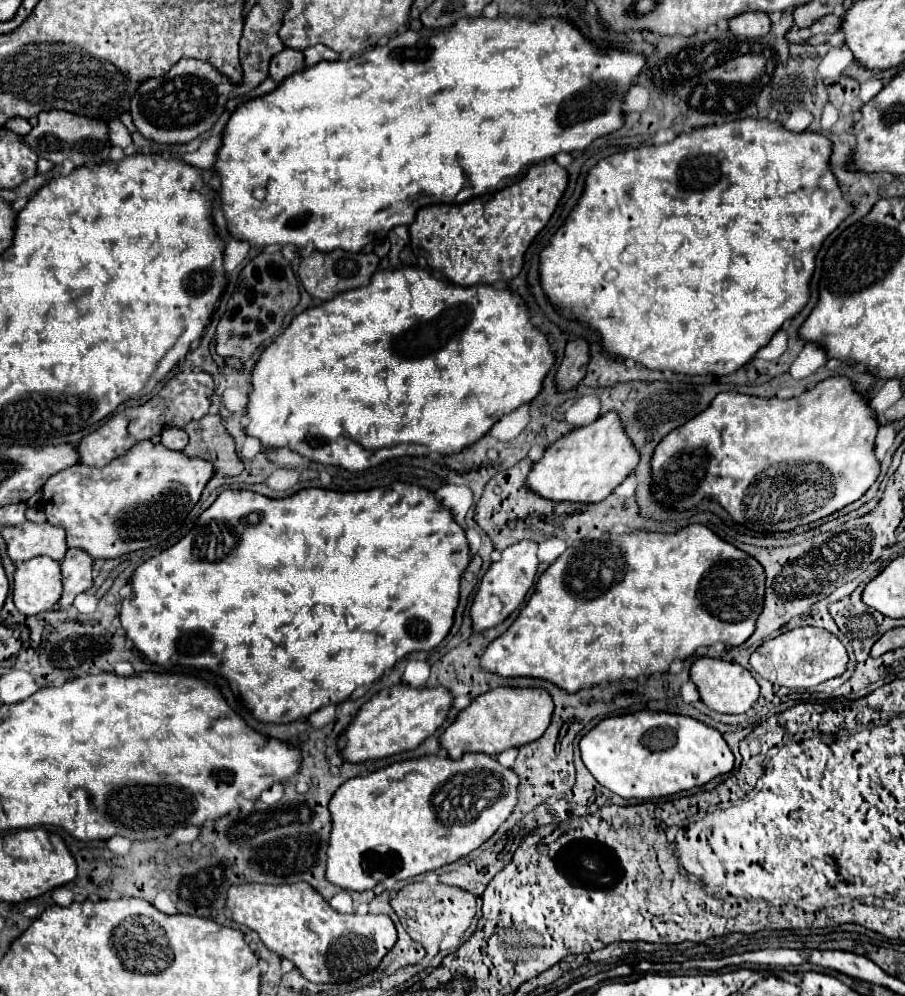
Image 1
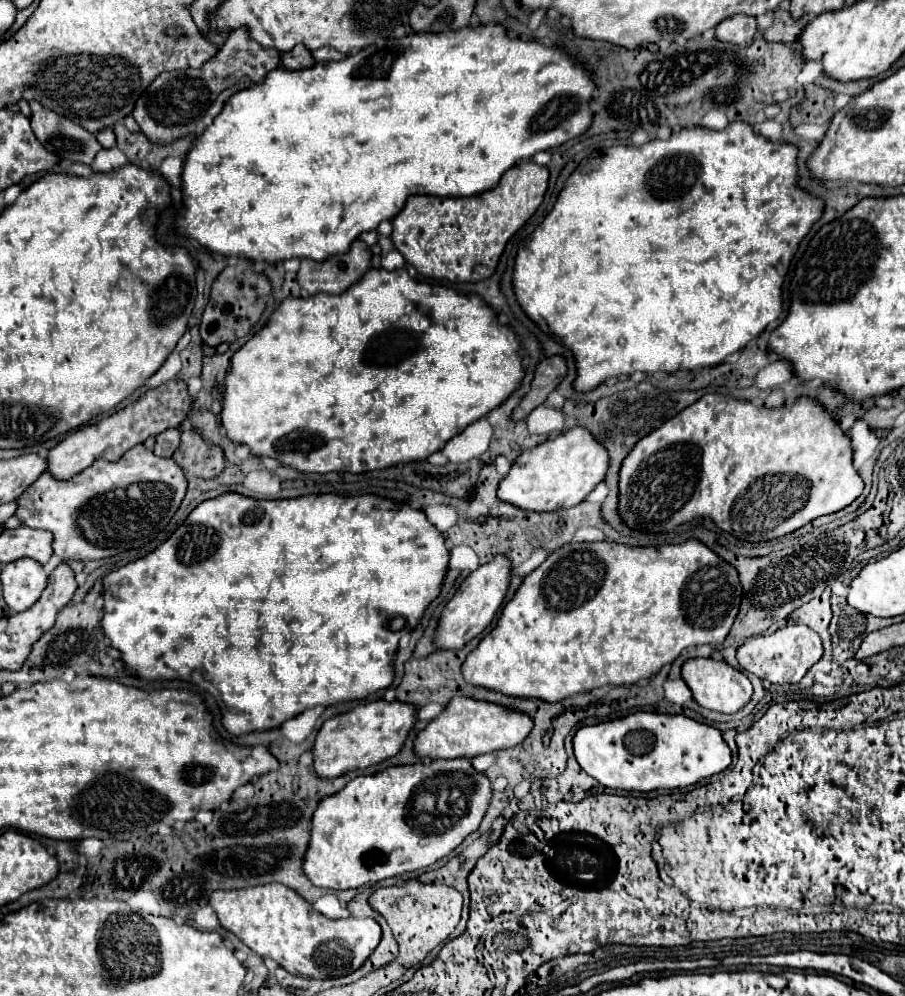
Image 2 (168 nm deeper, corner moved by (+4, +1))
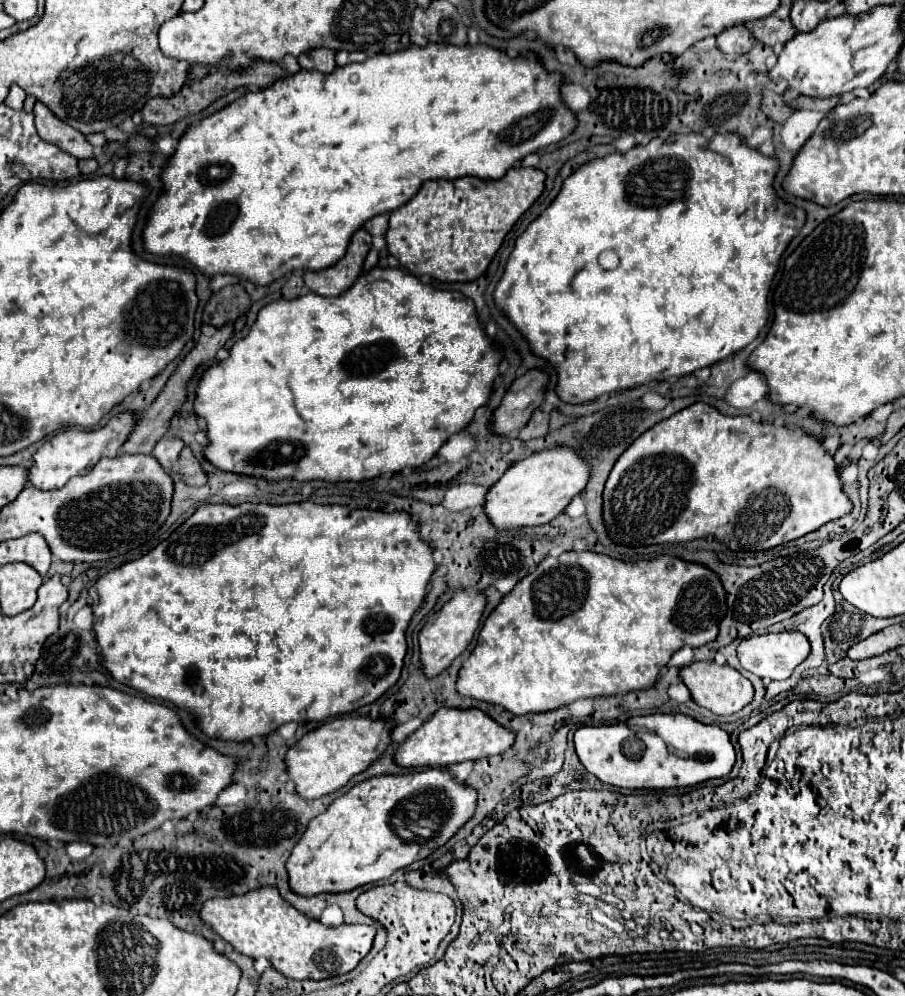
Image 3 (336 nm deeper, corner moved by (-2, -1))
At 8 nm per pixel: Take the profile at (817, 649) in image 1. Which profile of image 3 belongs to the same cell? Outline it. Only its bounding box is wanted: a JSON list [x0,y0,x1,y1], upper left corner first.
[737,631,811,681]

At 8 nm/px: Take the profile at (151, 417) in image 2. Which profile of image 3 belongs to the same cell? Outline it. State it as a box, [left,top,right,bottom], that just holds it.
[29,411,137,489]

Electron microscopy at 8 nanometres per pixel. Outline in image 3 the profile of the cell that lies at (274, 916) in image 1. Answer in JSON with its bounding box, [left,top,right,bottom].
[201,887,377,979]

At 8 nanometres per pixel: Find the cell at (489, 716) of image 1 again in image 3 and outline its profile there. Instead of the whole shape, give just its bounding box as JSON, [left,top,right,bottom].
[395,707,513,767]

